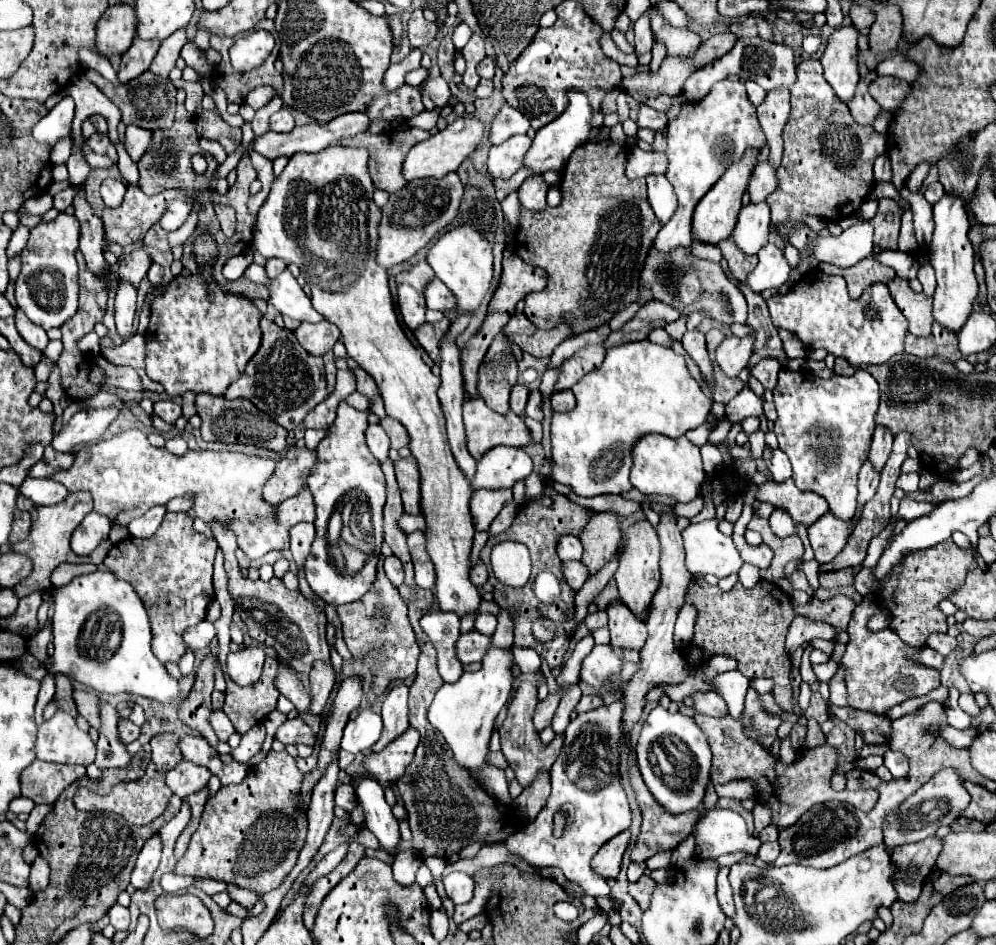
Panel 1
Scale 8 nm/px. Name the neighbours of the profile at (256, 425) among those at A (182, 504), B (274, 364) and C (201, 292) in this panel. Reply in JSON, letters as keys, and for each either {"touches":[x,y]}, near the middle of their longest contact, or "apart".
{"A":"apart","B":{"touches":[259,409]},"C":{"touches":[211,393]}}

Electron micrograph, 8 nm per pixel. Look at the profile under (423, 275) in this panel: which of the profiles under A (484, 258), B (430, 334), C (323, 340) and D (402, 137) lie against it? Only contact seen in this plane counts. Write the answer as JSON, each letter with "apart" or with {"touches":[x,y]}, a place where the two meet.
{"A":{"touches":[430,267]},"B":"apart","C":"apart","D":"apart"}

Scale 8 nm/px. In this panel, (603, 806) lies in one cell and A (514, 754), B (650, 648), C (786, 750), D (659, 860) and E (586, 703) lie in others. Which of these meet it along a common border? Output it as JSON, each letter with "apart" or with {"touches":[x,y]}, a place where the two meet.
{"A":{"touches":[558,754]},"B":{"touches":[622,718]},"C":"apart","D":"apart","E":{"touches":[590,710]}}

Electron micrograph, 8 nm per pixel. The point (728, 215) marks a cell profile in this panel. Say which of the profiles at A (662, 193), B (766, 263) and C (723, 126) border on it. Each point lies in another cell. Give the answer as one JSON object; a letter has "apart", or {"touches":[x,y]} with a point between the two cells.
{"A":"apart","B":"apart","C":{"touches":[714,184]}}

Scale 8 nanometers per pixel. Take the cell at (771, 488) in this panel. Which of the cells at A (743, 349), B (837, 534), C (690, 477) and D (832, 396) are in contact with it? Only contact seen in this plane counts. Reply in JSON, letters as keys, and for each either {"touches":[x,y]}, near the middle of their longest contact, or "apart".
{"A":"apart","B":{"touches":[818,519]},"C":"apart","D":{"touches":[810,491]}}

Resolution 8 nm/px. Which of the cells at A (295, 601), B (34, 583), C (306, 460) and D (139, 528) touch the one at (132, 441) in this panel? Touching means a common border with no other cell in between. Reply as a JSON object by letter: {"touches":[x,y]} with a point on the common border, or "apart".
{"A":{"touches":[227,529]},"B":{"touches":[88,493]},"C":{"touches":[281,500]},"D":{"touches":[145,512]}}

